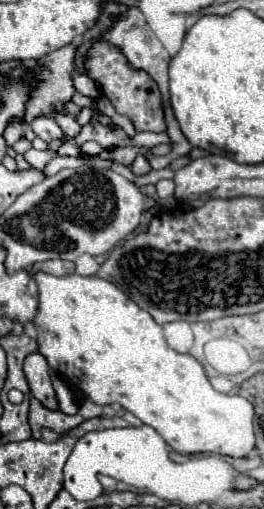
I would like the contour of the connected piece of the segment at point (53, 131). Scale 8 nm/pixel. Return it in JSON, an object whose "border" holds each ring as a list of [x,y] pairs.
{"border":[[[50,116],[34,118],[30,126],[32,126],[32,130],[36,132],[36,136],[40,136],[40,138],[46,140],[46,142],[52,142],[56,136],[62,136],[60,126],[58,126],[58,124],[54,122],[54,118],[50,118]]]}

